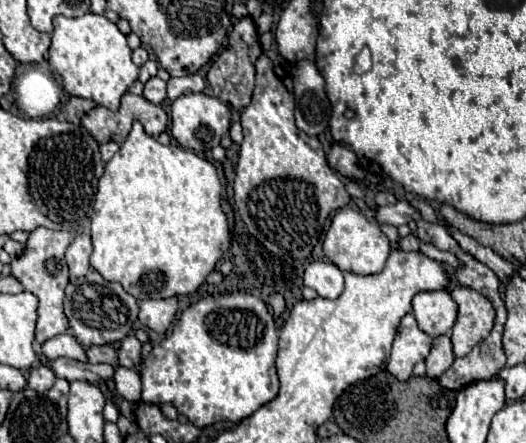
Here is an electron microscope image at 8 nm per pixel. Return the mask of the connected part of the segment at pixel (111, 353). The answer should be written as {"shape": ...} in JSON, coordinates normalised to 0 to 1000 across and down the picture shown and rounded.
{"shape":[[[200,777],[200,781],[173,781],[173,786],[165,786],[165,804],[169,804],[173,822],[226,826],[222,795],[226,795],[222,777]]]}

